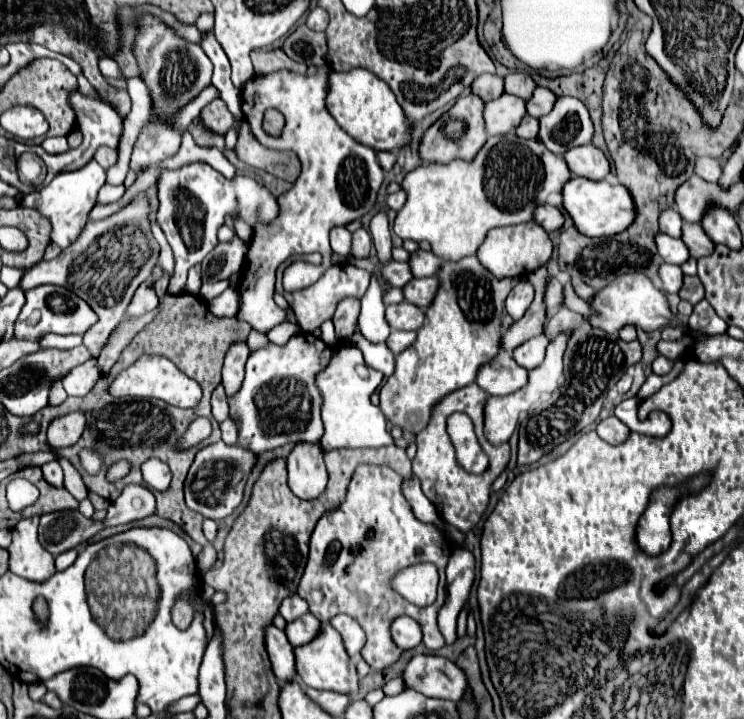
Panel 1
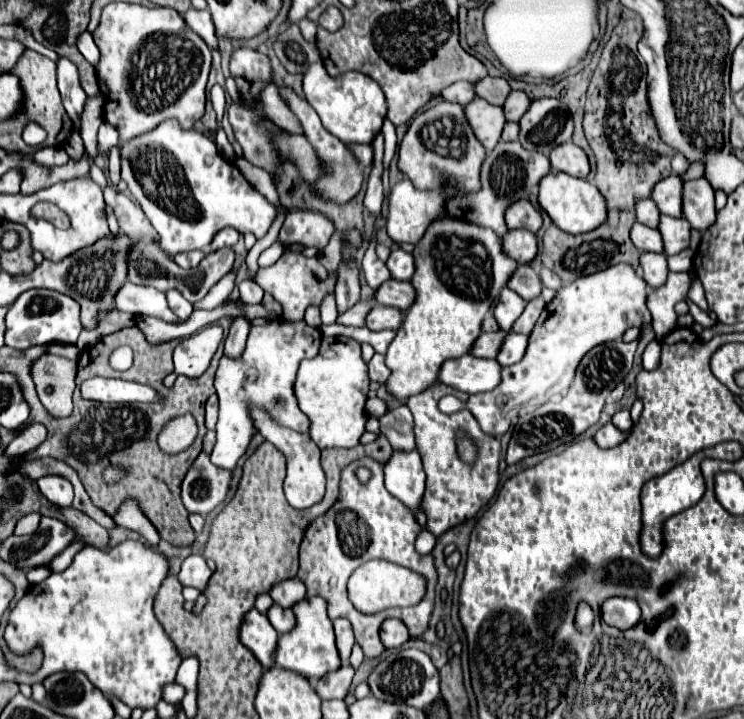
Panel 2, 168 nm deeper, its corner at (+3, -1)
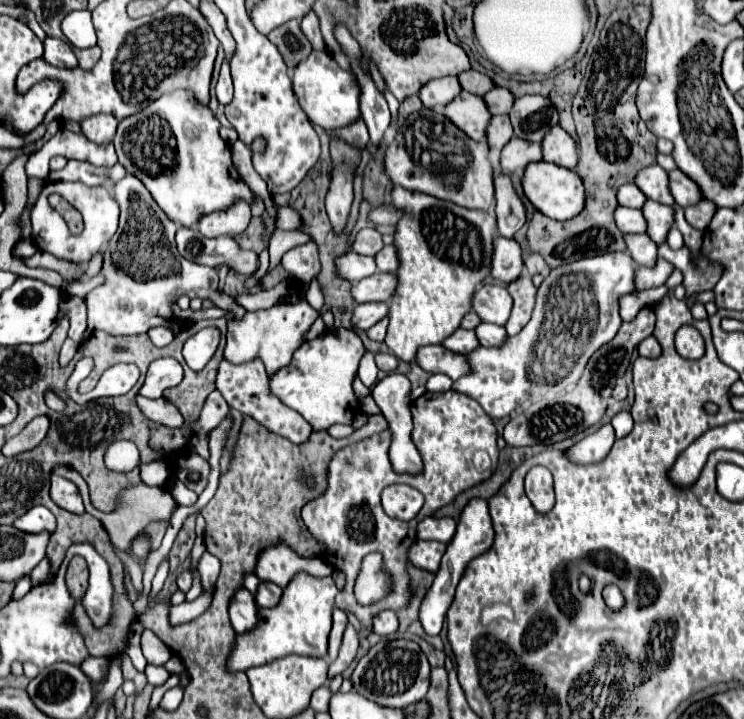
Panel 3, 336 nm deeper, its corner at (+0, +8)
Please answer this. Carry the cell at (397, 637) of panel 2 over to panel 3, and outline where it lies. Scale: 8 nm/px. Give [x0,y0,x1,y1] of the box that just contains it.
[374,610,398,636]

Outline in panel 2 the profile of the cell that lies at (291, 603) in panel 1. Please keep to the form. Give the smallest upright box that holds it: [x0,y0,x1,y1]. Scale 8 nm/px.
[269,579,305,609]

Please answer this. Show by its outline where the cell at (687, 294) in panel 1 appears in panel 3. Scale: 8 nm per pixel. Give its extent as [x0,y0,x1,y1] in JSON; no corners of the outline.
[636,258,672,290]

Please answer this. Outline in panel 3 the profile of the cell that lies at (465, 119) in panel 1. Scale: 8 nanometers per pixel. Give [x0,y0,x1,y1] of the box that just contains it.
[384,108,494,212]

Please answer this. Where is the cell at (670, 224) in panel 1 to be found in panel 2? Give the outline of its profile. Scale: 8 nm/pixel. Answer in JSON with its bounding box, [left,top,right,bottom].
[637,199,661,229]

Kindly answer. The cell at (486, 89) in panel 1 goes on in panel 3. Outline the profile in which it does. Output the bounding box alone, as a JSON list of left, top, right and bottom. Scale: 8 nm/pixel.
[418,76,462,110]

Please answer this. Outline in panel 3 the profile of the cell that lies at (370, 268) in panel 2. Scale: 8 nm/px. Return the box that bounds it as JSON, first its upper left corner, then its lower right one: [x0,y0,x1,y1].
[334,252,376,282]

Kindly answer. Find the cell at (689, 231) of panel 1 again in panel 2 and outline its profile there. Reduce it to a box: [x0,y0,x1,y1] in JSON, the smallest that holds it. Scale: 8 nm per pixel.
[659,215,691,255]

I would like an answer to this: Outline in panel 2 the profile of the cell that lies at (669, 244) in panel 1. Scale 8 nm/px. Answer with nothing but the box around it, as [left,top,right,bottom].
[631,223,665,253]

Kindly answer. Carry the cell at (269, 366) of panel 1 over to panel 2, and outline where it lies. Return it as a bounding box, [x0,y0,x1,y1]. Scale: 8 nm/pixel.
[211,323,321,469]

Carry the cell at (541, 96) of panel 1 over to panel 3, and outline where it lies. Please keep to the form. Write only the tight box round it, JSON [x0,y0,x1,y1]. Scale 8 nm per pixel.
[482,88,514,116]

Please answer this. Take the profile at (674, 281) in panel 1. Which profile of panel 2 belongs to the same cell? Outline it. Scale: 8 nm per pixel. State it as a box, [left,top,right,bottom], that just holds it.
[641,253,669,289]

